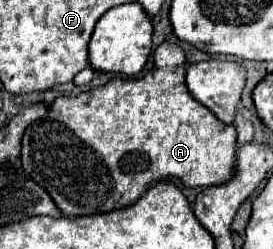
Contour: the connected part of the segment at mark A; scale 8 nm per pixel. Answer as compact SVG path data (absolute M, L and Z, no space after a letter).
M161 43L155 51L153 69L149 73L145 73L141 79L111 79L107 85L95 87L87 93L79 93L77 97L57 97L51 103L49 113L43 119L35 121L33 125L29 125L25 129L21 163L23 163L23 171L27 173L27 177L37 181L41 187L47 189L47 193L53 197L55 205L63 211L63 215L79 217L79 215L97 215L97 213L109 213L109 211L115 211L115 209L121 209L121 207L129 207L141 197L141 193L145 191L147 185L151 185L155 181L163 181L167 177L181 179L185 187L213 187L213 185L227 183L229 179L233 179L233 173L235 173L235 163L237 163L235 151L237 151L235 125L221 123L205 105L201 105L199 101L195 101L189 95L187 85L185 85L185 55L183 55L183 49L179 45L173 45L173 43Z

